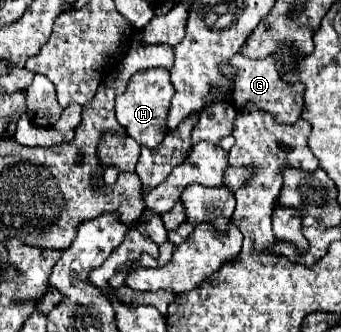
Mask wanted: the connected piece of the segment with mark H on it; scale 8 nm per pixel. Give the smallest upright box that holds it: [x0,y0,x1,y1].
[116,68,174,150]

